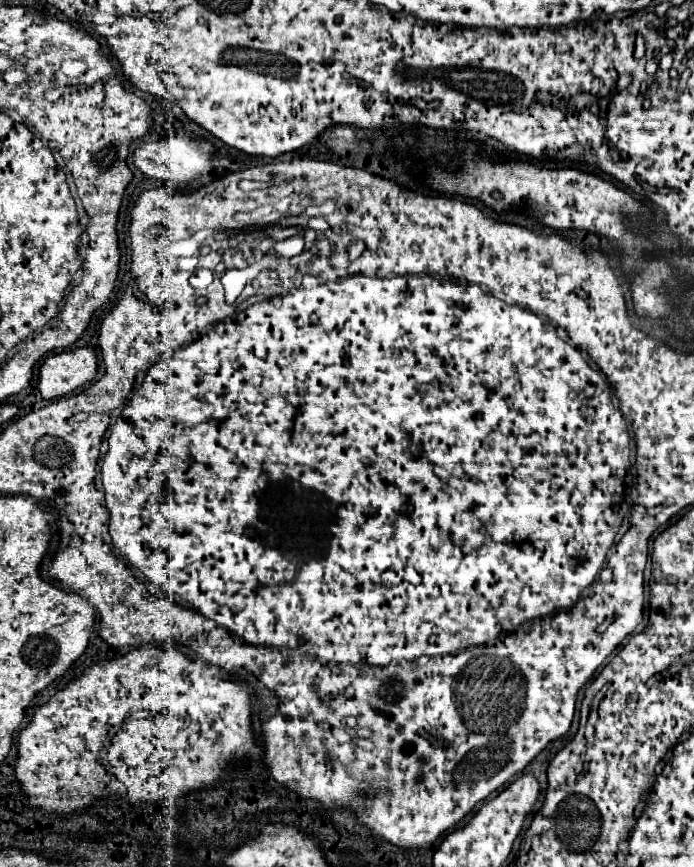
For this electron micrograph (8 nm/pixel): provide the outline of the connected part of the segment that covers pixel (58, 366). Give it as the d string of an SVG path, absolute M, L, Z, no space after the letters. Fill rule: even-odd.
M90 347L48 355L40 365L38 391L48 401L64 397L76 391L80 385L92 381L96 371L96 355Z

